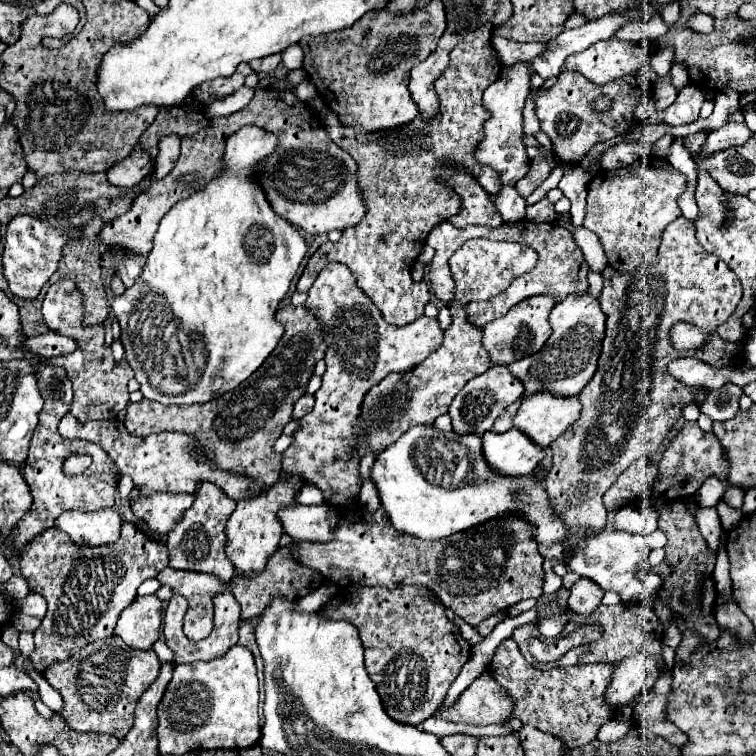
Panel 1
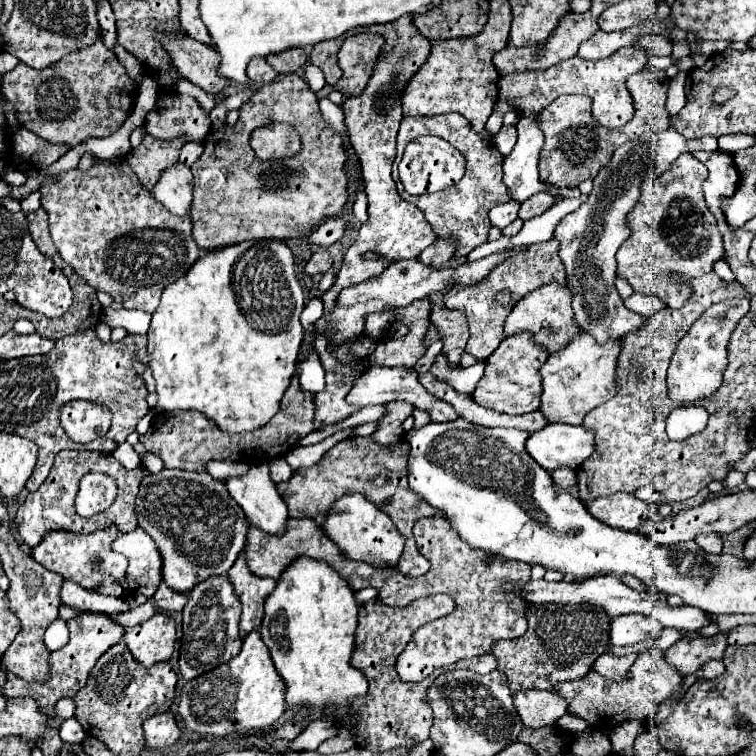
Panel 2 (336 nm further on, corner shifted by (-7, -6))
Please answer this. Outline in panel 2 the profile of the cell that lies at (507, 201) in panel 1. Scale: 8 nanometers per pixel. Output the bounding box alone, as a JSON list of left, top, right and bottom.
[489,201,519,229]

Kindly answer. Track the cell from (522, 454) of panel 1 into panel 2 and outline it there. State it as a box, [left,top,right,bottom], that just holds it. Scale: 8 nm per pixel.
[525,423,593,471]

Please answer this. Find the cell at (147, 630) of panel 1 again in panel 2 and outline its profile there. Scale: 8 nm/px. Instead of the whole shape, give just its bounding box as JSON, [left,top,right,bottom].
[123,611,175,667]

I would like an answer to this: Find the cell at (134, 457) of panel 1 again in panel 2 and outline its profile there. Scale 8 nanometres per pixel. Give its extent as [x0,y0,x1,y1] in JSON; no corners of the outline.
[277,437,439,577]

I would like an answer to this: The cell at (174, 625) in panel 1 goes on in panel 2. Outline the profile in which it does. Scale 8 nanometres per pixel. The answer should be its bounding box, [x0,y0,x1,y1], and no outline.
[179,575,243,679]

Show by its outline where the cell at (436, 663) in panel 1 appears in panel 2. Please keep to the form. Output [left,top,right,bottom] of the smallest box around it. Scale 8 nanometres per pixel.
[351,595,497,751]

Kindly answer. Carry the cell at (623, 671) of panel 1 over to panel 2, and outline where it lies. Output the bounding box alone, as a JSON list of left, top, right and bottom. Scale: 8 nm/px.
[665,633,727,677]

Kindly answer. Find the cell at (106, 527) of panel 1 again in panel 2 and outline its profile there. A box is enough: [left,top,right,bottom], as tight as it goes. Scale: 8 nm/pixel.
[111,527,161,597]

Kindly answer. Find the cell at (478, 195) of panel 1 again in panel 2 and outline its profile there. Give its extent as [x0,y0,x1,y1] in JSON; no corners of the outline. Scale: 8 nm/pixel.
[393,113,511,257]

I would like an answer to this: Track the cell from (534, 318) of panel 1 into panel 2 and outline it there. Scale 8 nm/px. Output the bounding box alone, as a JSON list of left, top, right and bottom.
[503,283,579,355]

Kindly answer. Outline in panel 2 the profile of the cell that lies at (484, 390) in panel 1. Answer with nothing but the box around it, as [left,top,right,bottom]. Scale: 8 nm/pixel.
[473,335,547,415]

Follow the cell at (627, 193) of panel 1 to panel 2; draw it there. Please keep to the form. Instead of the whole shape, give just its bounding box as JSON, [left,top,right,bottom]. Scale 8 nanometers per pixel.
[617,153,723,309]

